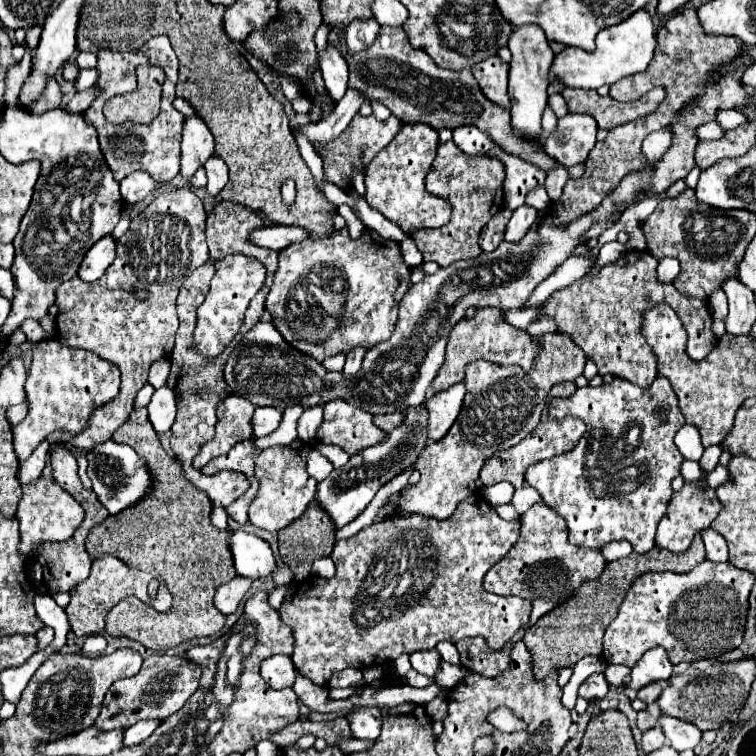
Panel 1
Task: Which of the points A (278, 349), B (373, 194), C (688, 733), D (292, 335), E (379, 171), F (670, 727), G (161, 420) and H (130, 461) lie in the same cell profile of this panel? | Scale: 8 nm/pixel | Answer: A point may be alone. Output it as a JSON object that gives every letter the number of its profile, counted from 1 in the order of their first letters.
{"A":1,"B":2,"C":3,"D":4,"E":2,"F":3,"G":5,"H":6}

